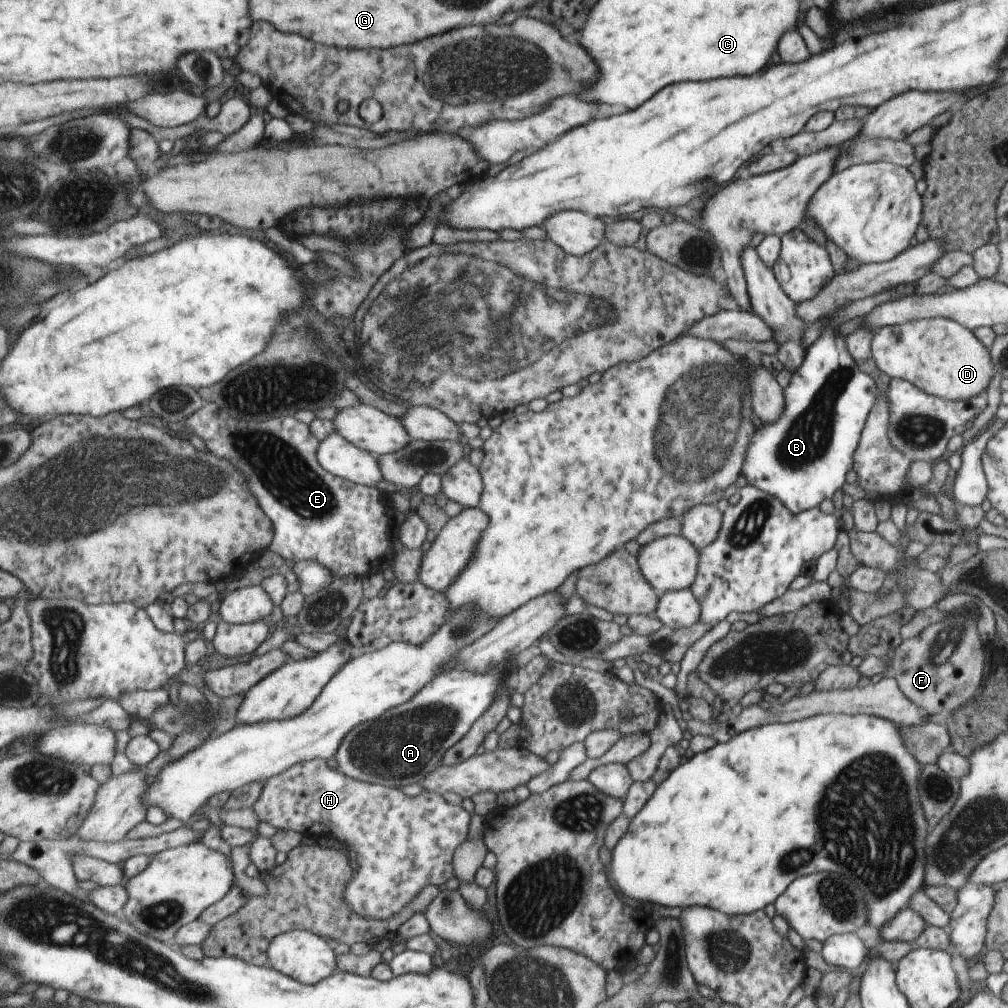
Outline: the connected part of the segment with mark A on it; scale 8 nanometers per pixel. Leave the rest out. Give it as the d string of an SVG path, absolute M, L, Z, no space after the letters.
M511 656L487 672L469 672L460 667L443 671L411 700L385 712L379 719L353 728L335 756L337 768L353 780L389 788L420 784L440 764L443 752L459 743L472 724L489 710L501 688L514 681L519 668L515 656Z

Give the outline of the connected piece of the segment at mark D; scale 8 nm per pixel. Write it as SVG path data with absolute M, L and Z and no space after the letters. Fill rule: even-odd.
M941 317L876 329L870 342L870 356L889 378L909 381L919 390L948 401L969 400L985 392L995 367L991 366L993 360L989 360L985 344L970 329Z

